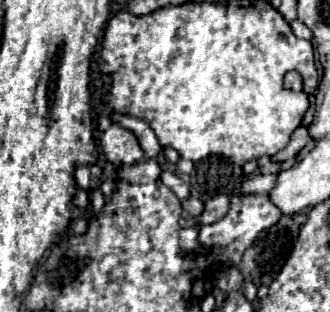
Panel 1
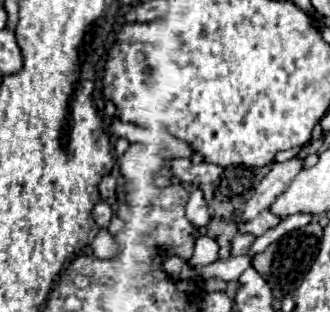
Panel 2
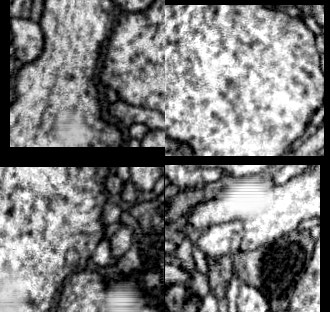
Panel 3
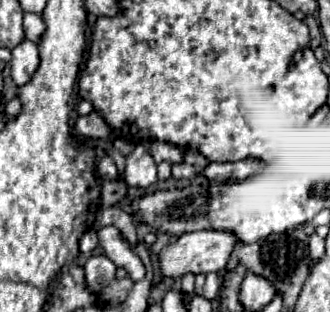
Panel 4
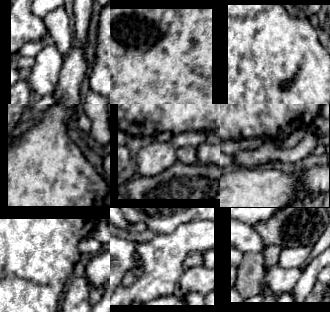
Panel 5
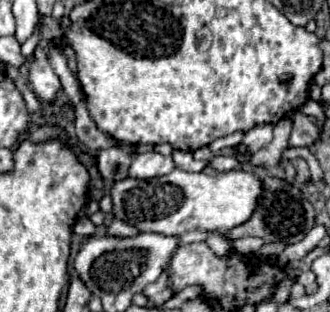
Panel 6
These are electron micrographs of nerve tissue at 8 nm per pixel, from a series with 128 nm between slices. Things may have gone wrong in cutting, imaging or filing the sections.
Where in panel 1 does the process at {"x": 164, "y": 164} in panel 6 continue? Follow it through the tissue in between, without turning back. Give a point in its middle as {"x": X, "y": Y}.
{"x": 118, "y": 144}

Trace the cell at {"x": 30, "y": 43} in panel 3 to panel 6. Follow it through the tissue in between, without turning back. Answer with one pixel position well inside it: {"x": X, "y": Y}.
{"x": 42, "y": 79}

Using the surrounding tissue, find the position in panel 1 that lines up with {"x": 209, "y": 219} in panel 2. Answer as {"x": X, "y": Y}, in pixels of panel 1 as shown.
{"x": 188, "y": 212}

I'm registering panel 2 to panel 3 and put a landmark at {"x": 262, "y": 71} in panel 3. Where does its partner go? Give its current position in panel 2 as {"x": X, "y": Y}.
{"x": 269, "y": 63}

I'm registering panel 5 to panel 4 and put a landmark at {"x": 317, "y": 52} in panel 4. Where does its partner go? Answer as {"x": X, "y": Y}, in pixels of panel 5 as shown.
{"x": 325, "y": 49}

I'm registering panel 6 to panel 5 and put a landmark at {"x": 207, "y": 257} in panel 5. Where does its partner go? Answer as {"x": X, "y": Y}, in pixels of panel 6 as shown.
{"x": 212, "y": 258}

